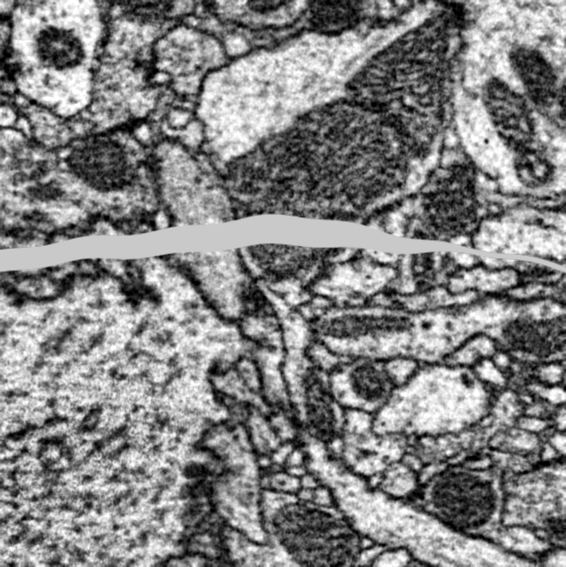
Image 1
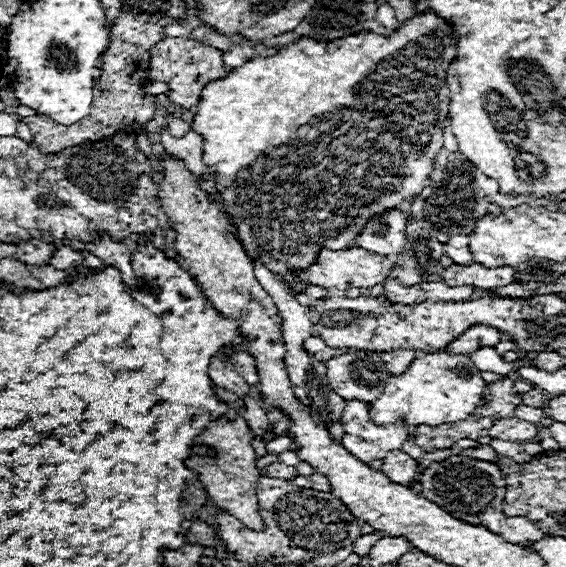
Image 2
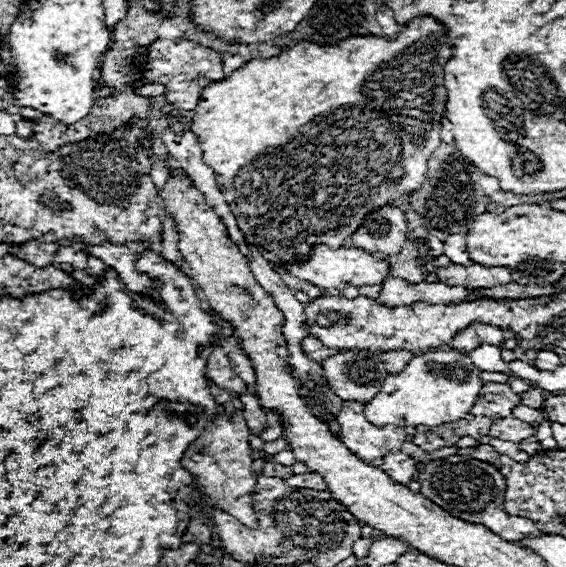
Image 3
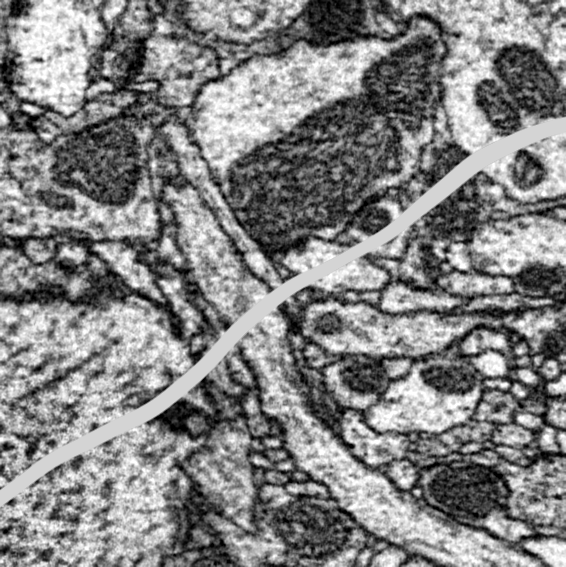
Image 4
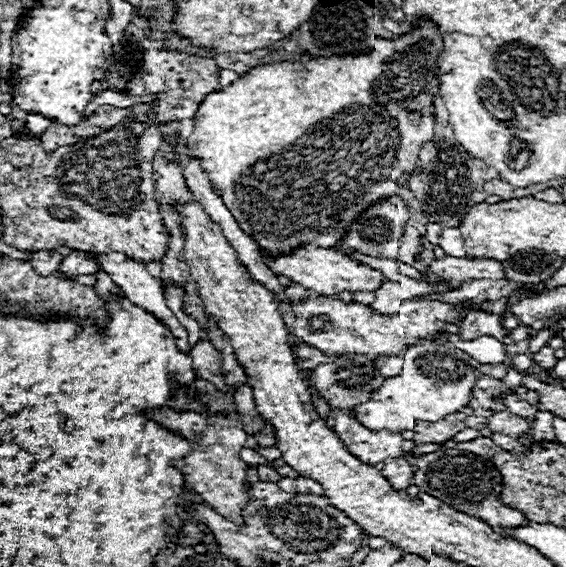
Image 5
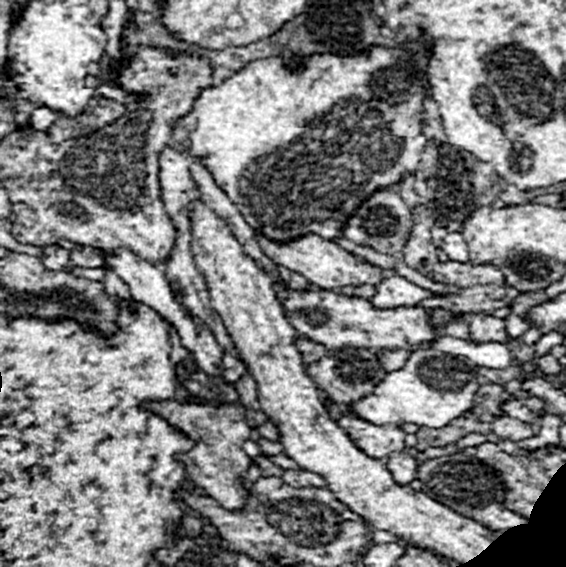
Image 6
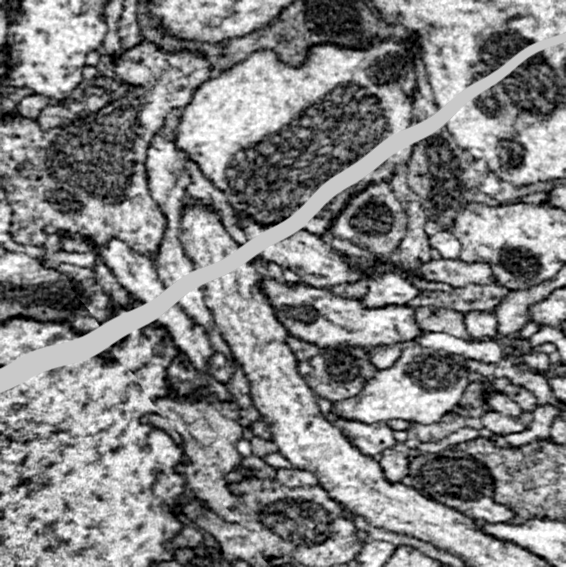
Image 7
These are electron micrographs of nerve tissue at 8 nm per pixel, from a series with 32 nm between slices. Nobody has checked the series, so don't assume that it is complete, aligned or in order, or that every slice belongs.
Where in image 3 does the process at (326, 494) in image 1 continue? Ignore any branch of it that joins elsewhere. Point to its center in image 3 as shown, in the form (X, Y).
(315, 481)

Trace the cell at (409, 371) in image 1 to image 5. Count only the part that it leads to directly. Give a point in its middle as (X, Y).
(391, 367)

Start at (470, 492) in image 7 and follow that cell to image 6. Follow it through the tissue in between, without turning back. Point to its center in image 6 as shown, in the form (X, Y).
(475, 490)

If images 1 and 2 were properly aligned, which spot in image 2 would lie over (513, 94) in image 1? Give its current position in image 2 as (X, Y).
(513, 104)

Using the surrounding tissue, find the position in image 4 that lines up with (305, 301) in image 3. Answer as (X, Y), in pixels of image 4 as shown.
(308, 306)

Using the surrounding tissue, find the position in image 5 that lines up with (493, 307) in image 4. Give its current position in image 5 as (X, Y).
(488, 292)

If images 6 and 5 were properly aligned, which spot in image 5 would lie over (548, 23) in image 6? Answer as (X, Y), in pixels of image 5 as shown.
(553, 17)

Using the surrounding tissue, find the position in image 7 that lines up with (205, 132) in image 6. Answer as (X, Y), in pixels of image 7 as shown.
(194, 122)

